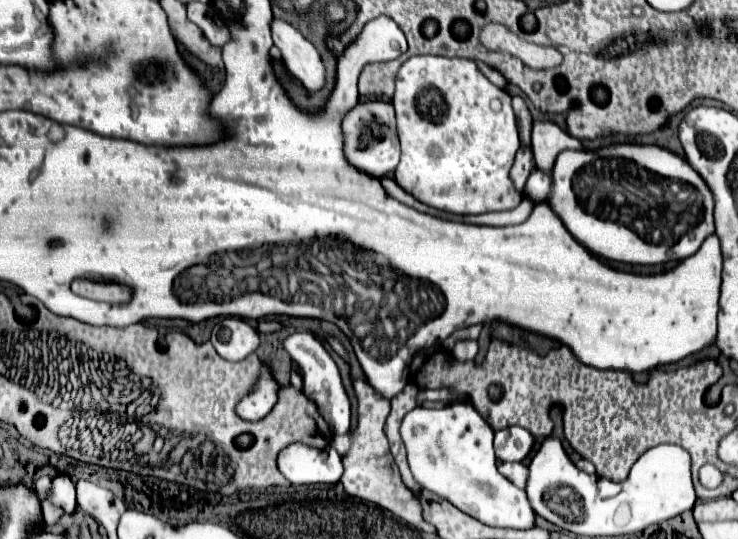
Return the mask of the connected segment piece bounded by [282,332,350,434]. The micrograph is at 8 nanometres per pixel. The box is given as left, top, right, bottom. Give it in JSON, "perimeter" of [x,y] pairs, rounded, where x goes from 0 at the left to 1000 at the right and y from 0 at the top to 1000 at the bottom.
{"perimeter":[[[398,616],[382,635],[382,642],[393,657],[393,664],[404,672],[404,679],[409,686],[412,731],[431,753],[431,764],[444,783],[444,790],[450,794],[453,805],[469,805],[474,798],[474,738],[469,731],[458,679],[450,668],[450,660],[428,631],[428,623],[423,616]]]}

